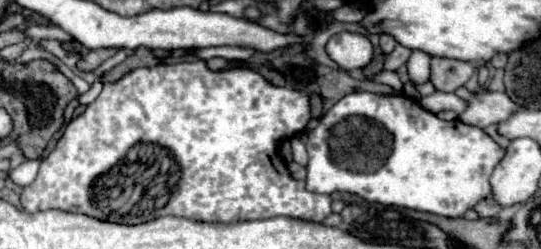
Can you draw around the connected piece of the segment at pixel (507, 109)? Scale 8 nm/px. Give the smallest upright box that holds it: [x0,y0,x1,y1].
[455,87,523,129]

